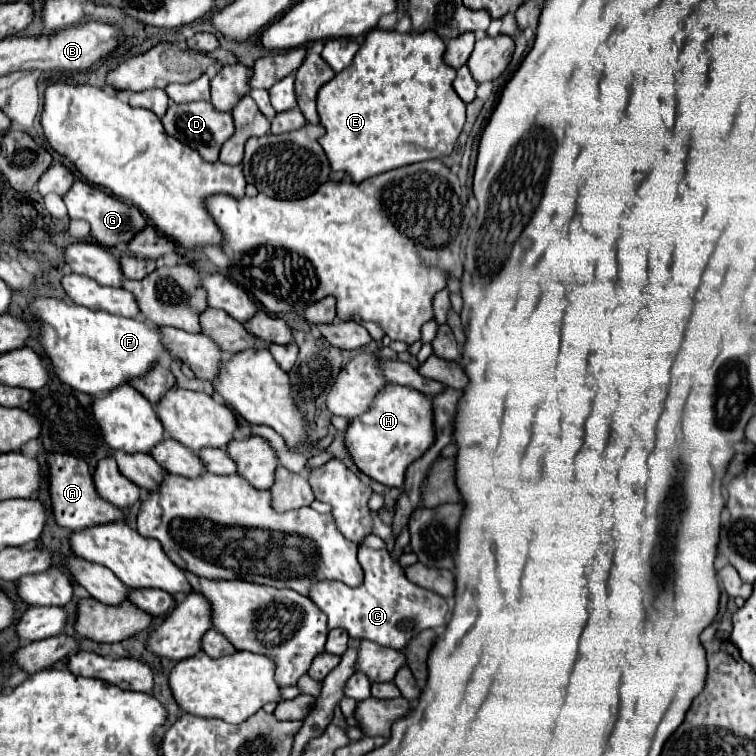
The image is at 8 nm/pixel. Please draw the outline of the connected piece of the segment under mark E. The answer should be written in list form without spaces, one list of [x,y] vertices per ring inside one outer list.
[[[376,28],[366,34],[366,40],[356,52],[352,64],[338,72],[318,92],[318,114],[326,128],[326,134],[320,138],[320,146],[324,148],[332,170],[344,170],[354,182],[362,182],[364,178],[404,164],[444,158],[454,150],[456,138],[464,126],[466,104],[452,88],[456,70],[444,62],[444,52],[446,44],[432,30],[424,34],[400,34]]]

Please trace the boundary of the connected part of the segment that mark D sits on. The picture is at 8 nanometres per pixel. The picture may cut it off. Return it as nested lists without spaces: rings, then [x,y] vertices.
[[[190,102],[190,104],[170,104],[166,116],[162,118],[166,134],[174,136],[182,144],[200,152],[206,162],[216,162],[222,144],[234,134],[234,120],[232,114],[218,112],[212,102]]]

